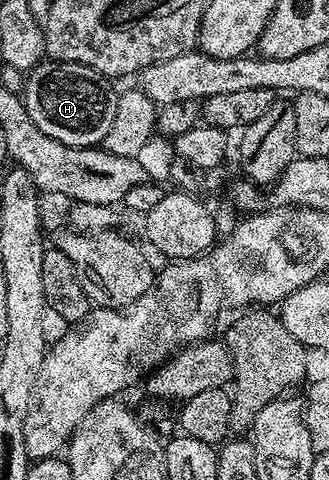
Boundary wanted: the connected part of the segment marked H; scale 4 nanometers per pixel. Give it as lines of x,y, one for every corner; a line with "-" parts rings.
43,61
29,71
26,80
24,101
28,108
28,116
32,116
32,124
36,124
40,132
52,136
52,140
60,140
69,146
98,146
104,140
104,136
108,136
112,116
116,116
116,94
115,91
110,91
110,86
111,83
107,79
87,66
71,62

